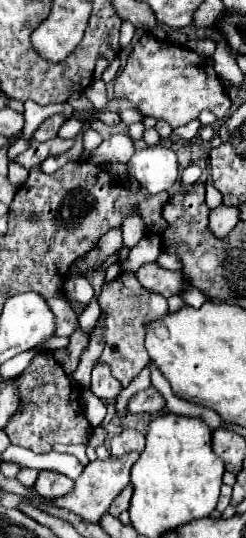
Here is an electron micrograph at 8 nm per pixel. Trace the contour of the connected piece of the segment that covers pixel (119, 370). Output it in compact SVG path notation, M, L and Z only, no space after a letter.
M120 273L114 281L104 283L102 293L98 297L98 305L104 315L106 345L104 345L102 355L96 359L96 363L110 365L112 375L126 387L130 379L136 377L136 373L140 373L140 369L146 367L150 361L144 349L146 325L168 315L168 301L162 295L142 289L142 285L136 283L136 277L132 273Z

